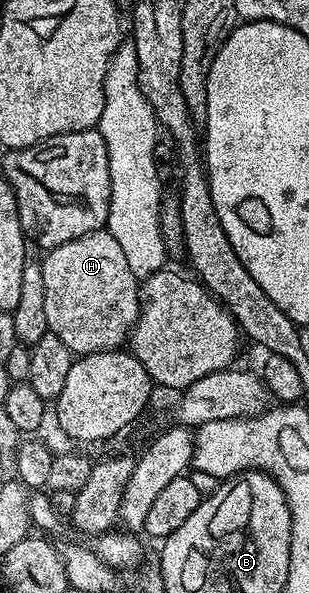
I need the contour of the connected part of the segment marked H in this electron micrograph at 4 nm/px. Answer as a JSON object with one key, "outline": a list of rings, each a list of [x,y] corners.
{"outline":[[[105,230],[90,232],[50,249],[44,256],[41,263],[48,332],[61,338],[76,357],[122,349],[139,321],[141,284],[129,270],[117,238]]]}

